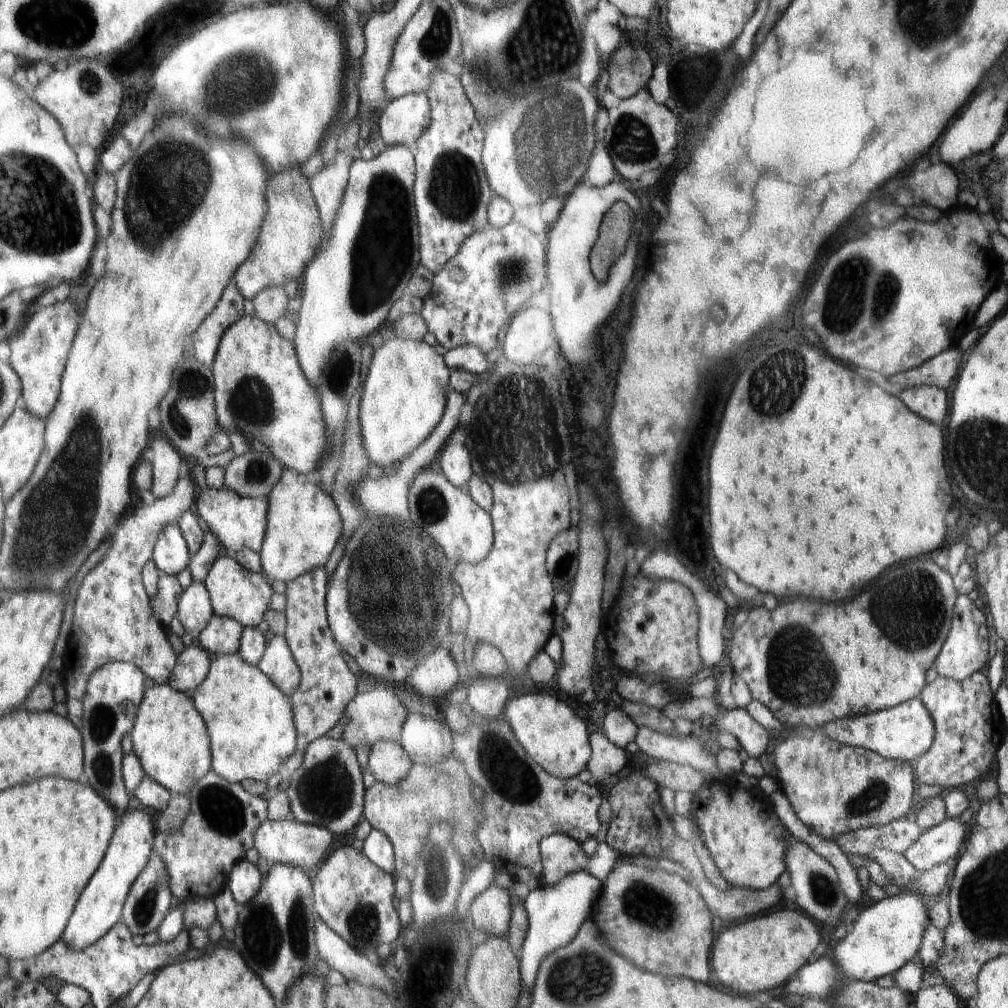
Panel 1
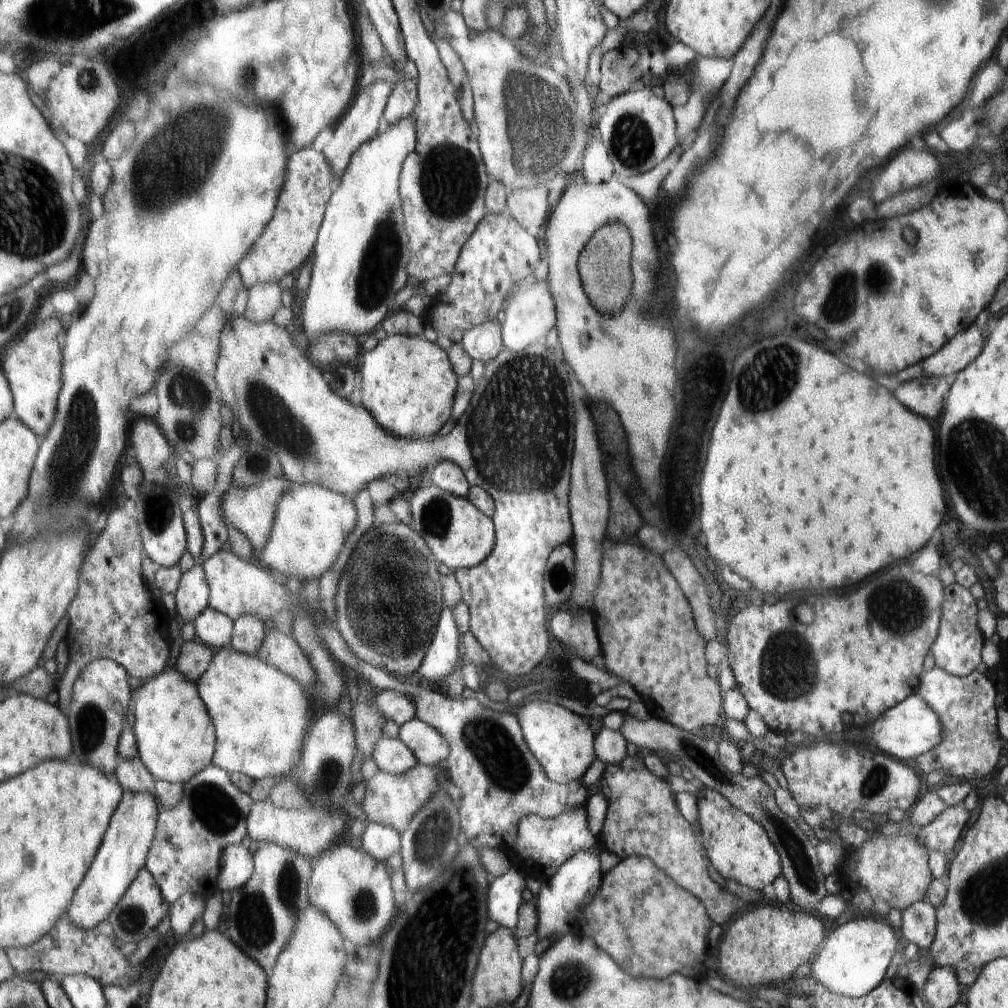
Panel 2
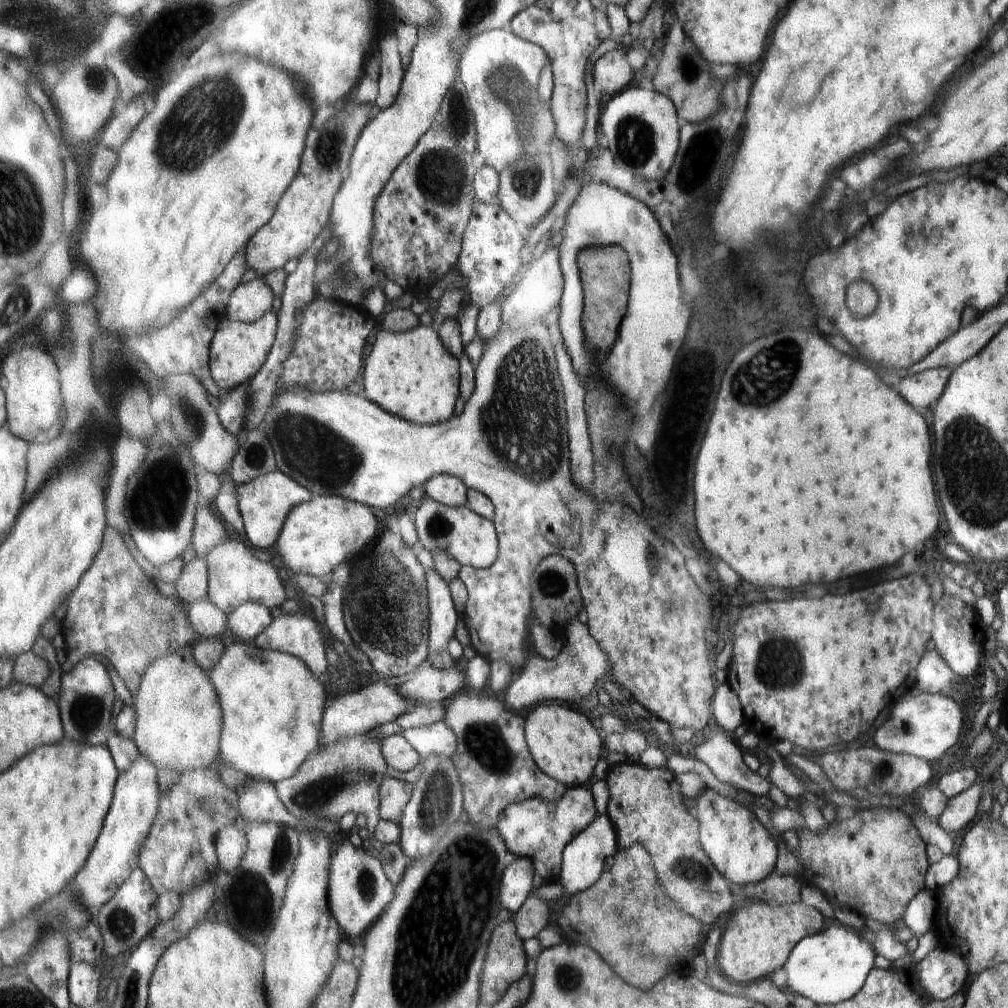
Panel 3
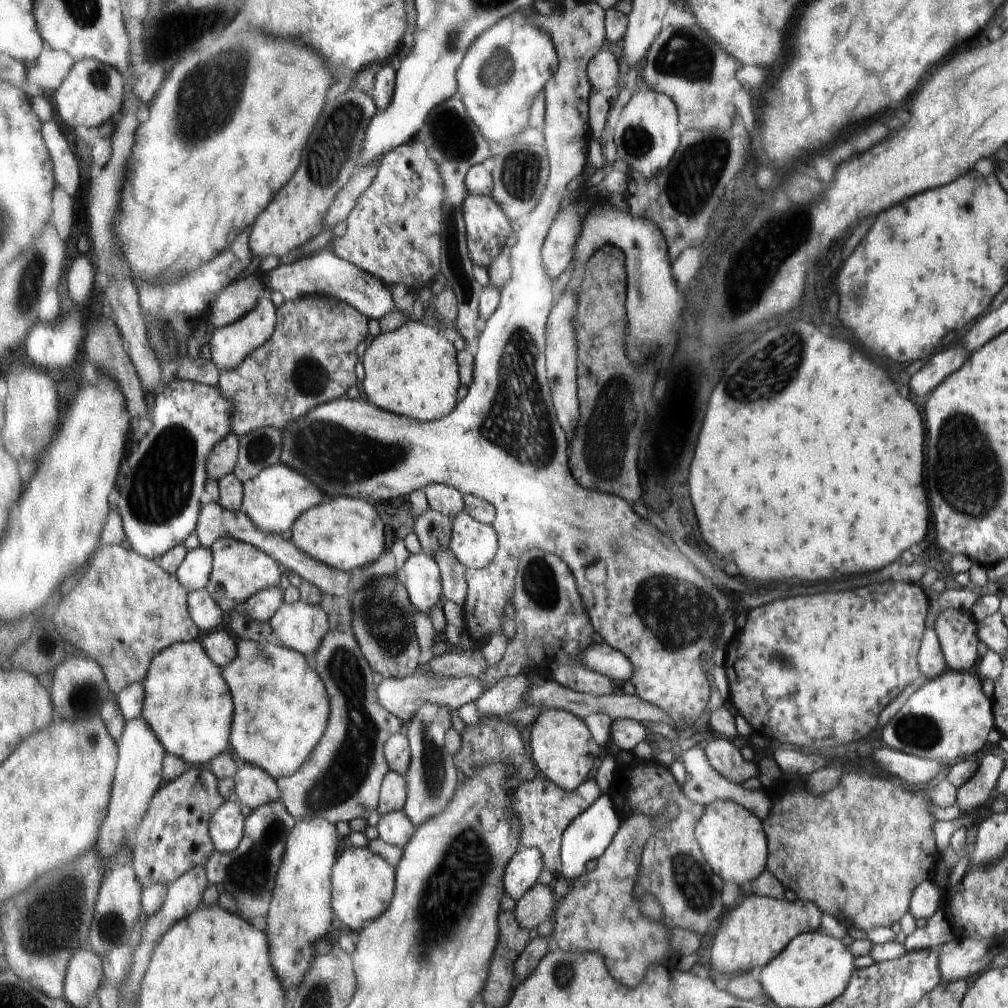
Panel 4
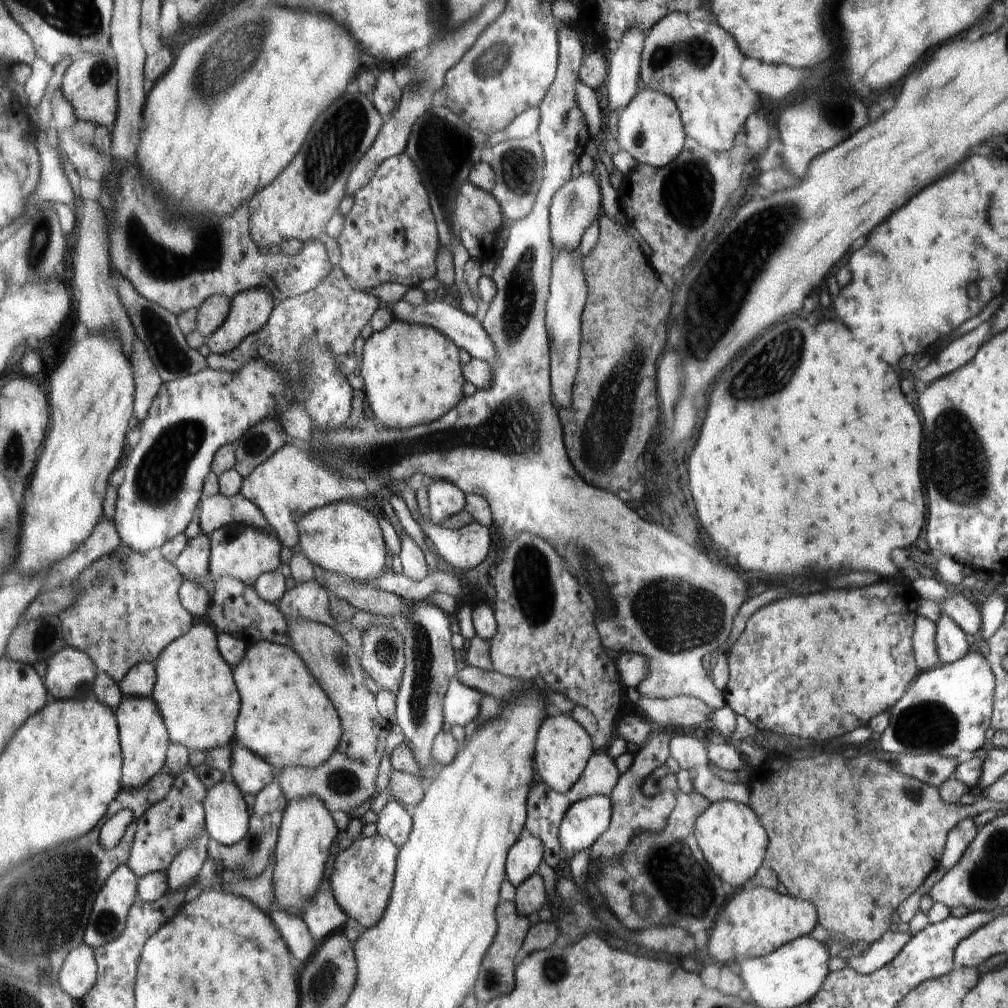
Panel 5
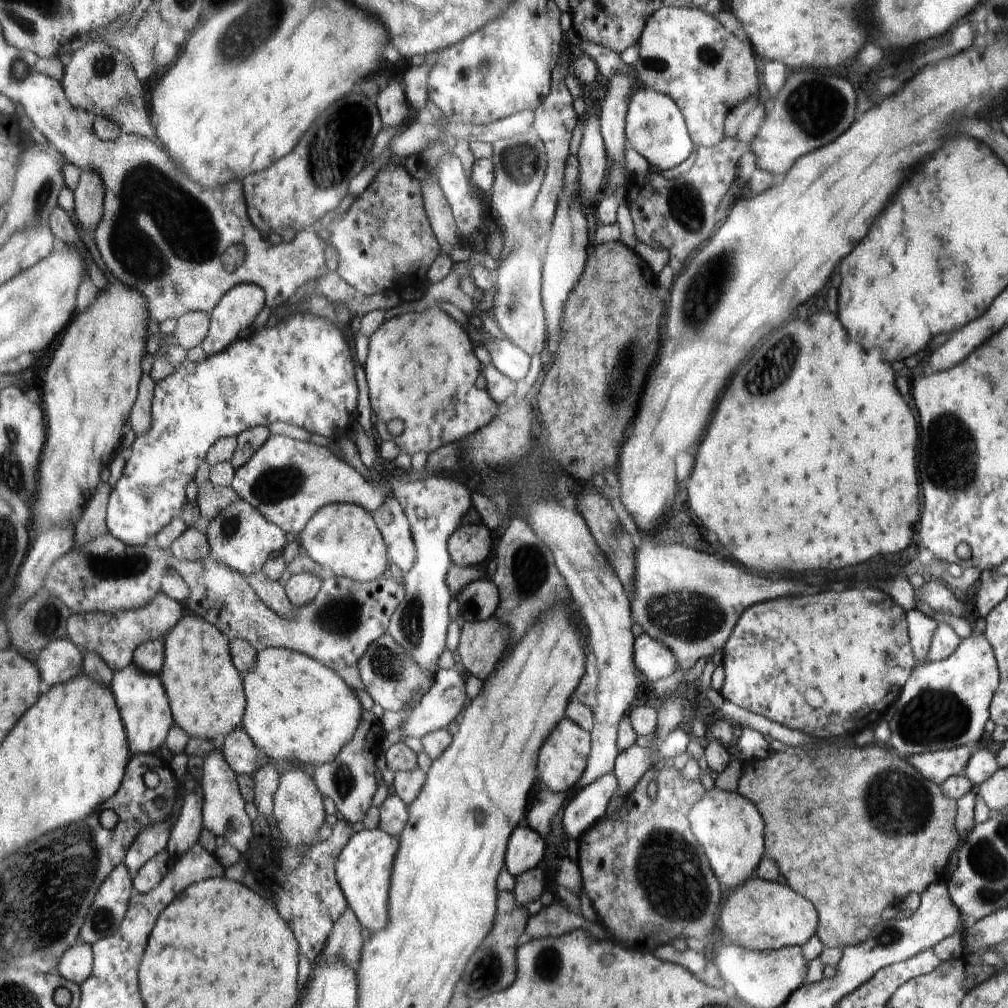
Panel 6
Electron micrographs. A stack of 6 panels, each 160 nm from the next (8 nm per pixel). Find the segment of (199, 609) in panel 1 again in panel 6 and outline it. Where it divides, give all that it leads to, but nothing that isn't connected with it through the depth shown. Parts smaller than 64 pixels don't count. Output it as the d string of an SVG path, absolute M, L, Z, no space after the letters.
M189 528L172 542L171 554L182 561L198 561L206 559L212 554L208 537L200 530Z

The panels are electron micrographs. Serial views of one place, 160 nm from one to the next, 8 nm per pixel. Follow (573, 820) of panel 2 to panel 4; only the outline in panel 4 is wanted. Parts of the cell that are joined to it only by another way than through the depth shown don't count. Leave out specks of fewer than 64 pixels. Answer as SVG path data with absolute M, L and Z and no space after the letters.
M536 774L534 780L522 782L514 793L514 812L518 814L518 820L522 820L524 838L522 844L526 848L538 848L542 852L542 860L545 862L545 870L553 874L555 878L562 874L560 866L560 838L569 828L570 822L586 811L601 796L601 789L598 788L593 777L585 780L584 784L575 791L566 791L560 788L554 781L548 780L541 774Z

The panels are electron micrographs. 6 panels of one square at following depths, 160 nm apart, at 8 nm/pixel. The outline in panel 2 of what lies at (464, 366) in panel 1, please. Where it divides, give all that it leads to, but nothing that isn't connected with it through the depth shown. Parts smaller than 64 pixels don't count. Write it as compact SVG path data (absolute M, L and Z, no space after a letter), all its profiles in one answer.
M498 320L484 323L465 332L459 341L463 351L472 362L478 361L486 366L494 360L503 348L501 327Z

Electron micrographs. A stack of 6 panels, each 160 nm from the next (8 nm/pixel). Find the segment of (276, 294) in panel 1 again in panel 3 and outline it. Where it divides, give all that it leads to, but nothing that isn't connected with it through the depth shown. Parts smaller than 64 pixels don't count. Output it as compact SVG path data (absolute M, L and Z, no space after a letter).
M264 278L252 279L234 290L229 300L229 315L226 318L230 321L253 323L272 311L274 299L272 289Z

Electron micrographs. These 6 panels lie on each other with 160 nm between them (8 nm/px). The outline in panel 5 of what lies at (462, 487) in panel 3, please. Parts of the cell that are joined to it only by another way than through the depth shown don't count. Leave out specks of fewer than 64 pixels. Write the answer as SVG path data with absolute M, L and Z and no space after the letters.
M433 480L429 484L429 509L434 525L458 514L465 508L465 493L447 480Z

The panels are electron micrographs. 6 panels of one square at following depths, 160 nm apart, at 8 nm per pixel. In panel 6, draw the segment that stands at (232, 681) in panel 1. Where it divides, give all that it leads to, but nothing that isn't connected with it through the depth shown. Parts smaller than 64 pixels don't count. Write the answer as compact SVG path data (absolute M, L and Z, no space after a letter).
M269 647L257 652L254 670L246 672L246 697L249 698L243 728L264 755L298 766L311 764L318 767L337 759L342 748L354 738L362 720L363 708L356 692L344 684L334 670L305 653L286 648Z

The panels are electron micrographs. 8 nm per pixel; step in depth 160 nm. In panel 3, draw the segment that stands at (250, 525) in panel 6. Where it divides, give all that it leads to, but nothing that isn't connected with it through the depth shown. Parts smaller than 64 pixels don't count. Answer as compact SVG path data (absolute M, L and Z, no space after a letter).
M230 535L204 559L209 573L208 599L227 616L244 603L258 603L274 610L286 600L286 590L278 578L276 568L272 563L256 560L239 537Z

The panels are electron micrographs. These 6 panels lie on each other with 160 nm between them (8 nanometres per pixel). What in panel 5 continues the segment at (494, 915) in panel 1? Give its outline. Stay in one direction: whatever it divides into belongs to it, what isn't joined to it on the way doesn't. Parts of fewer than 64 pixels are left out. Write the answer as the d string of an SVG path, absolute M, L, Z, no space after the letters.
M528 829L524 830L519 842L509 852L507 876L512 886L518 887L538 871L544 859L545 845Z

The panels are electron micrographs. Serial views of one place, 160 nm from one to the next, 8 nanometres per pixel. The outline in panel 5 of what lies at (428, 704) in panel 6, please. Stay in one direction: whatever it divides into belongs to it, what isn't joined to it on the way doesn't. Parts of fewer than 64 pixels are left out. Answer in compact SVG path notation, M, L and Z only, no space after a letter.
M457 674L449 685L449 692L445 696L446 724L453 726L466 726L476 719L481 710L483 694L468 688L457 680Z

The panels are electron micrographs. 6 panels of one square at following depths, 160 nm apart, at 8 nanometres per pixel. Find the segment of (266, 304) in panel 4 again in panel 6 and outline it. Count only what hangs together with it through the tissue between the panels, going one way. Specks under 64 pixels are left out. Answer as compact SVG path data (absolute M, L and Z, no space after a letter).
M236 284L210 312L208 334L200 344L208 355L226 351L238 332L256 320L264 308L264 292L254 284Z

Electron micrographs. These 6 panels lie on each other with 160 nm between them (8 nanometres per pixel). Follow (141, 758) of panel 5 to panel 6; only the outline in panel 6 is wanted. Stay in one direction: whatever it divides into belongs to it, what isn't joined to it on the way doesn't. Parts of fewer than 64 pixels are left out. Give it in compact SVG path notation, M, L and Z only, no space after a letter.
M130 664L122 670L112 671L111 690L117 698L122 720L126 720L126 732L130 732L130 751L132 754L153 754L154 750L168 739L170 728L176 723L170 709L169 697L165 685L159 676L140 670L136 664Z

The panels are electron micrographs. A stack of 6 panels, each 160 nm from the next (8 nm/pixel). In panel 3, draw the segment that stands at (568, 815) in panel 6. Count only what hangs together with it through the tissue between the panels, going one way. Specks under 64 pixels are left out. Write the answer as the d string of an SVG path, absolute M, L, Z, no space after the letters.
M607 814L597 815L592 824L566 846L563 879L560 881L563 886L563 894L573 897L575 894L596 884L596 881L602 876L602 868L604 868L606 858L612 856L619 849L615 831Z

